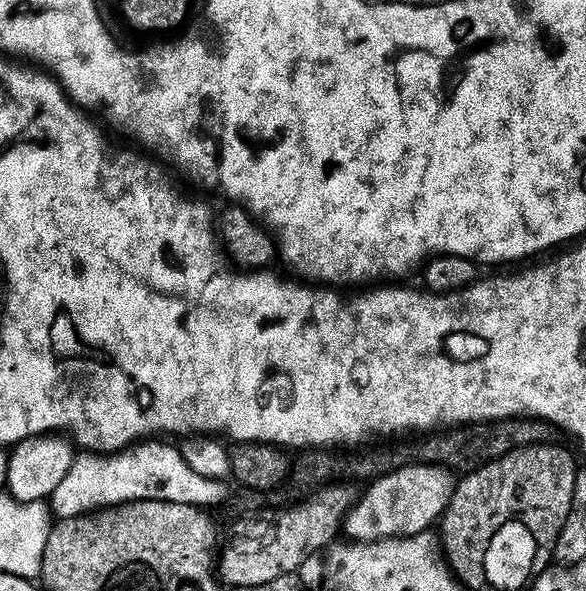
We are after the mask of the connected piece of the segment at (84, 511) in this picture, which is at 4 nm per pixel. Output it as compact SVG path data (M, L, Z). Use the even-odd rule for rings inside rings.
M151 439L134 444L120 452L102 453L87 451L74 460L71 472L63 479L53 496L51 505L57 519L80 519L89 514L124 503L155 500L189 504L202 509L209 505L220 506L231 495L226 480L211 480L195 473L177 448L163 441Z

